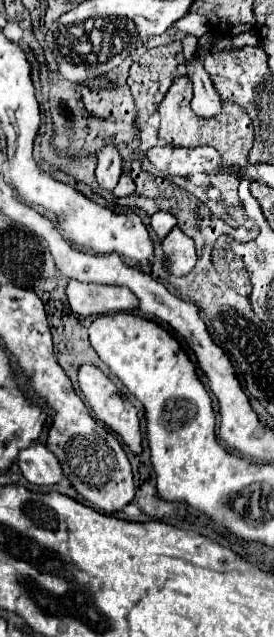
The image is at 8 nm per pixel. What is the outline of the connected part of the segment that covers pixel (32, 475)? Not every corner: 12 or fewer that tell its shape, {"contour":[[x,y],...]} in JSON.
{"contour":[[45,444],[19,452],[25,480],[49,486],[63,478],[57,458]]}

